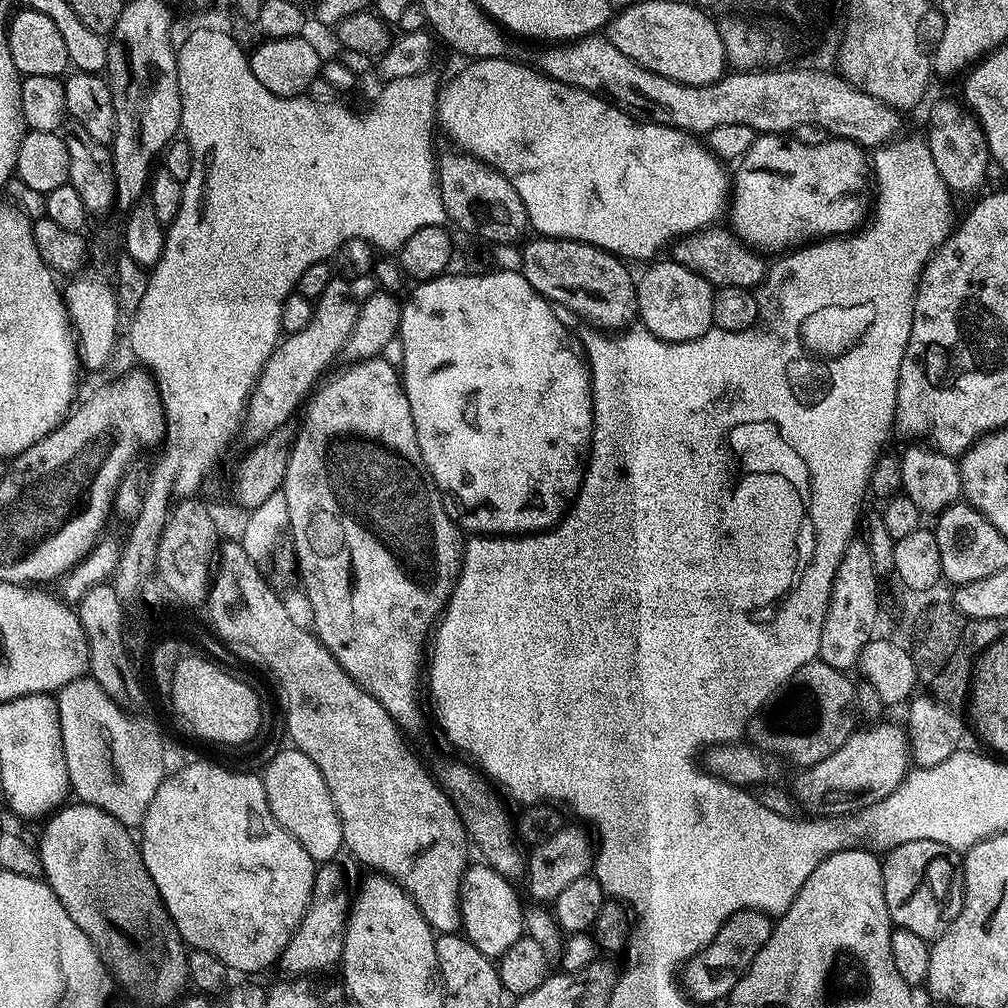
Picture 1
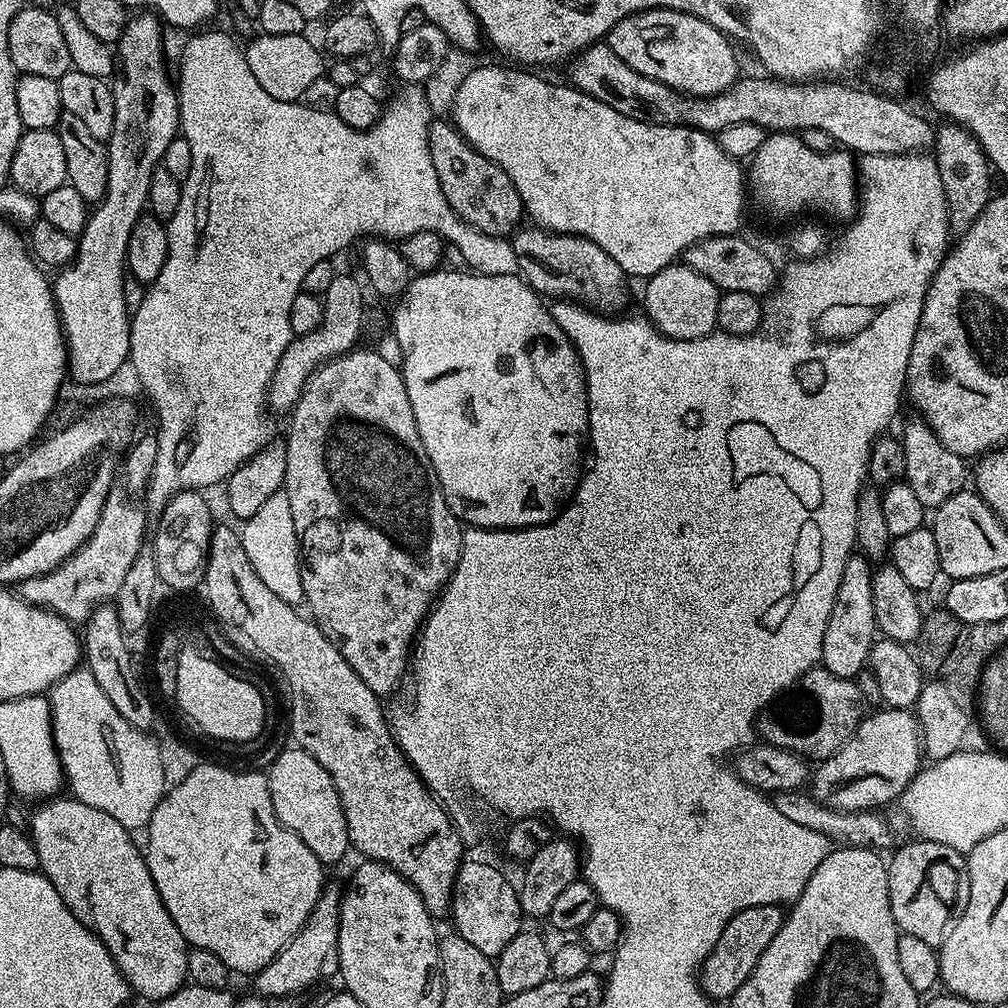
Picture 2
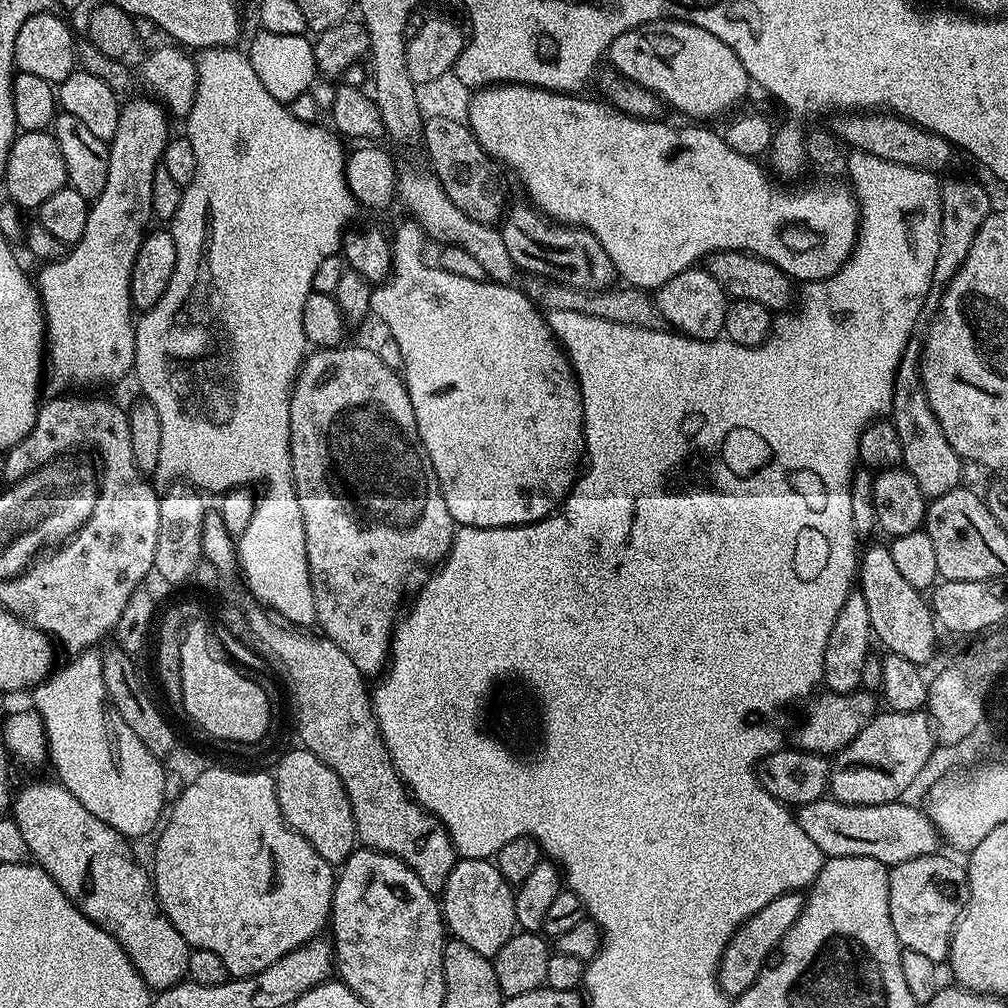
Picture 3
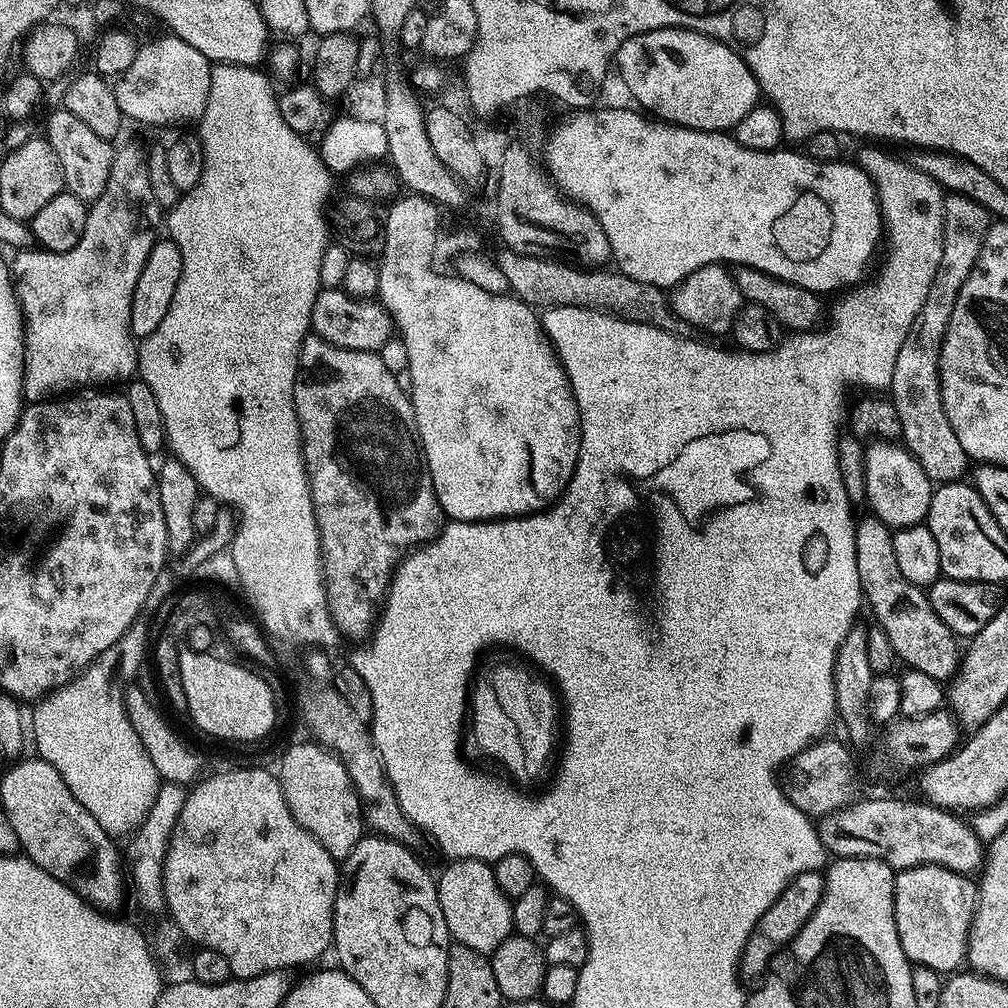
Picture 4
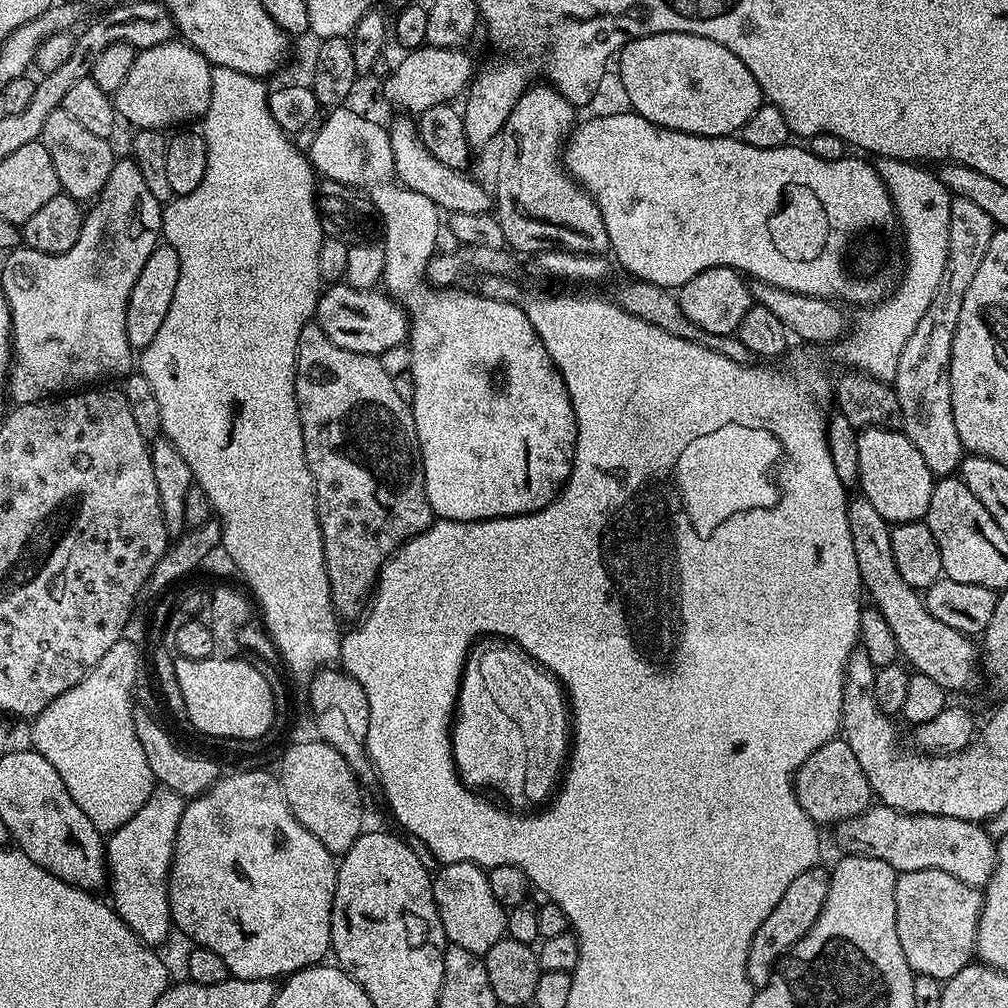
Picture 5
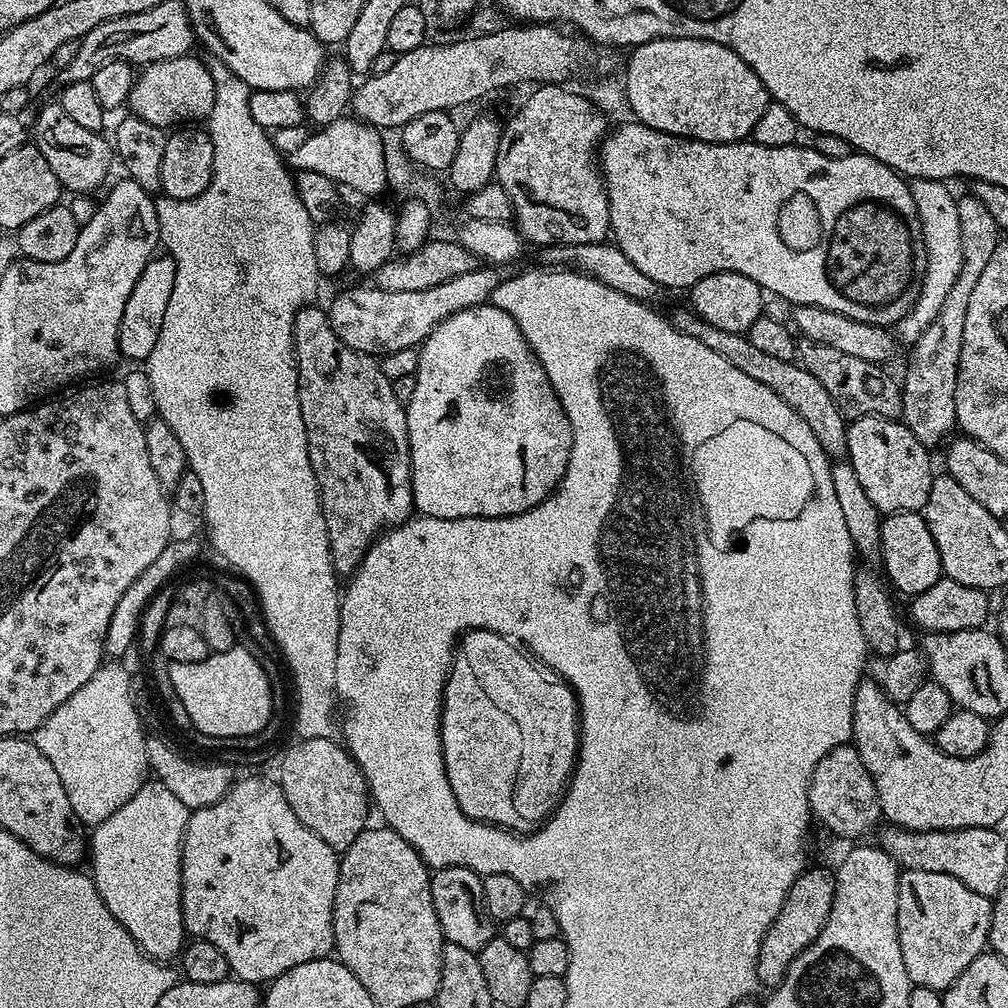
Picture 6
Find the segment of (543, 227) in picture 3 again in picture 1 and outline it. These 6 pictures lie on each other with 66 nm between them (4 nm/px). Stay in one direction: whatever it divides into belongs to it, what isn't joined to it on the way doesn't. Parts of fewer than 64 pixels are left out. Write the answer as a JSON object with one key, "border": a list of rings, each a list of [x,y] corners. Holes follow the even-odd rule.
{"border":[[[529,239],[523,245],[522,266],[526,282],[530,282],[530,286],[534,286],[538,294],[542,294],[552,304],[566,306],[569,314],[573,317],[581,316],[586,323],[592,324],[588,326],[596,330],[624,330],[637,319],[636,280],[628,273],[629,265],[621,257],[613,256],[611,252],[603,252],[601,248],[595,248],[577,240],[532,239],[536,240]]]}

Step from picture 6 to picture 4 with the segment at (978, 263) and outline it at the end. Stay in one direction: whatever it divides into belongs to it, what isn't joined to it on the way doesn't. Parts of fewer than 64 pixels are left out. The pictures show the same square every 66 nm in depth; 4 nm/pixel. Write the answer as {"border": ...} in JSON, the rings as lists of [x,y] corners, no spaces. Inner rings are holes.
{"border":[[[945,195],[942,262],[938,262],[934,282],[930,282],[930,290],[926,294],[926,302],[922,302],[922,310],[918,310],[918,318],[914,318],[914,326],[910,326],[910,334],[906,334],[906,342],[902,342],[902,350],[898,350],[898,358],[894,361],[890,399],[894,410],[898,410],[898,422],[902,422],[900,440],[916,459],[918,466],[922,466],[922,470],[937,485],[963,481],[964,471],[970,467],[966,450],[962,450],[962,442],[958,442],[958,434],[954,434],[954,426],[950,426],[950,418],[946,418],[946,410],[942,406],[940,343],[944,340],[950,310],[954,308],[958,290],[978,262],[989,223],[990,213],[969,196]]]}

